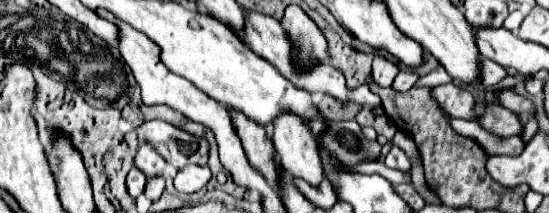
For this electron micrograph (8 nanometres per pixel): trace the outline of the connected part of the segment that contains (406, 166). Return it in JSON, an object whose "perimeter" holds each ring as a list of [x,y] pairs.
{"perimeter":[[[392,147],[390,153],[386,155],[386,161],[384,161],[388,167],[394,167],[394,169],[400,169],[400,171],[410,171],[410,161],[406,159],[404,151],[398,149],[398,147]]]}

